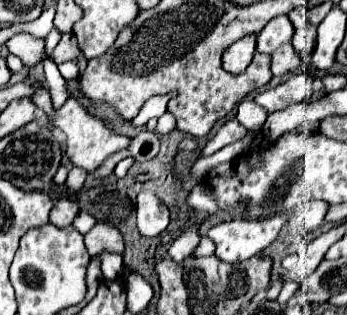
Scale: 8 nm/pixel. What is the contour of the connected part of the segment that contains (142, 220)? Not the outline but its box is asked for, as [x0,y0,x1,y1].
[136,191,168,235]

